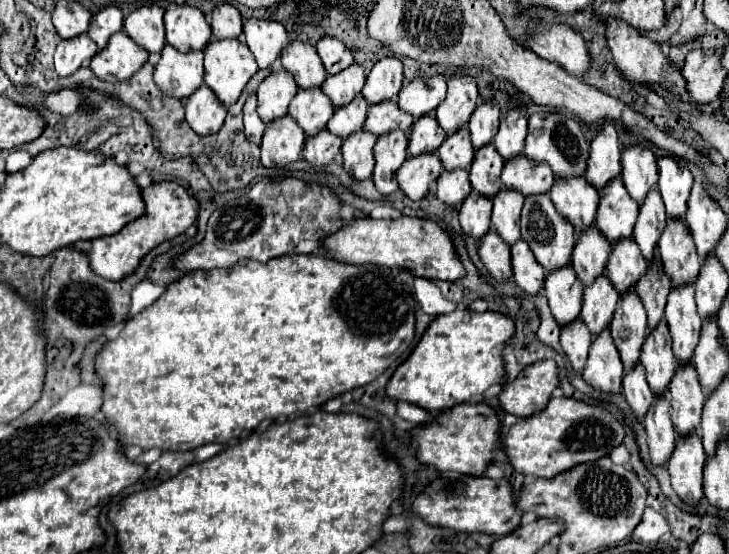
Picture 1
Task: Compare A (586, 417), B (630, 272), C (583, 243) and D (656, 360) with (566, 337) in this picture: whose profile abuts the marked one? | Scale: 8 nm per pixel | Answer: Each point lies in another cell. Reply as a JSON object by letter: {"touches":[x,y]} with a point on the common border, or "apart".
{"A":"apart","B":"apart","C":"apart","D":"apart"}

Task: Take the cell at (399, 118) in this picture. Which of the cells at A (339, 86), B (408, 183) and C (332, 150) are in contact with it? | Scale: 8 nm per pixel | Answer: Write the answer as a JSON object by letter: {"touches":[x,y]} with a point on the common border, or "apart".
{"A":"apart","B":"apart","C":"apart"}

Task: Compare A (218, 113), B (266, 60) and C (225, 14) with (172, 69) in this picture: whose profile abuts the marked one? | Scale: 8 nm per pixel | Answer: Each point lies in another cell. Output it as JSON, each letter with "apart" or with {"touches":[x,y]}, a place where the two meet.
{"A":{"touches":[193,92]},"B":"apart","C":"apart"}

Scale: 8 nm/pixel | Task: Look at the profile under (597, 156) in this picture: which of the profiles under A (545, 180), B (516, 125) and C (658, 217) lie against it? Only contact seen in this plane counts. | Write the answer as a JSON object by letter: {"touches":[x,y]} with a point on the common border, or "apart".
{"A":"apart","B":"apart","C":"apart"}

